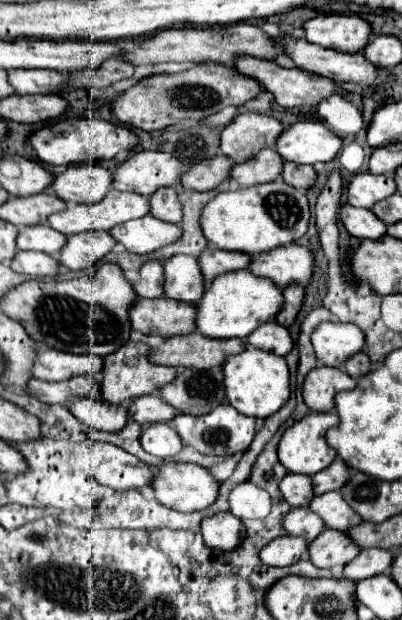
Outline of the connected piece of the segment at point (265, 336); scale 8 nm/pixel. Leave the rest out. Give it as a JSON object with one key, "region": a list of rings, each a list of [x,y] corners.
{"region":[[[267,321],[263,325],[259,325],[249,337],[247,343],[263,349],[263,351],[271,351],[275,355],[287,355],[293,347],[293,339],[289,335],[289,331],[285,327],[281,327],[275,321]]]}

